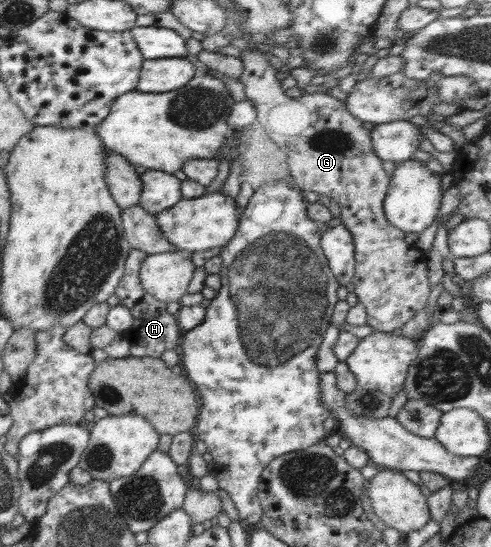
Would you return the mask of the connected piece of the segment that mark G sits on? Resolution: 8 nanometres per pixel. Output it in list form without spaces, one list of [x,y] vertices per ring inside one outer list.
[[[242,51],[241,62],[243,62],[243,75],[237,81],[239,96],[245,96],[246,99],[253,102],[255,105],[255,111],[257,111],[257,121],[260,126],[267,132],[268,136],[271,137],[281,150],[285,151],[288,155],[288,167],[290,175],[295,179],[297,188],[301,191],[316,192],[319,196],[328,196],[331,202],[337,203],[341,208],[340,219],[341,224],[351,232],[354,242],[354,277],[352,278],[353,292],[357,295],[358,302],[360,302],[366,308],[367,325],[369,325],[374,331],[385,332],[385,333],[398,333],[398,331],[404,327],[406,322],[409,322],[417,313],[426,308],[427,298],[431,287],[427,280],[427,257],[426,252],[419,249],[417,246],[410,245],[405,241],[405,232],[400,228],[393,226],[386,218],[384,213],[384,200],[389,190],[390,176],[381,166],[381,158],[376,155],[374,148],[372,147],[371,134],[369,130],[363,128],[363,121],[353,116],[349,110],[344,106],[342,102],[333,98],[329,94],[303,94],[300,98],[290,98],[285,95],[283,88],[281,87],[281,78],[278,70],[272,67],[271,58],[266,58],[266,55],[260,53],[260,51]]]

